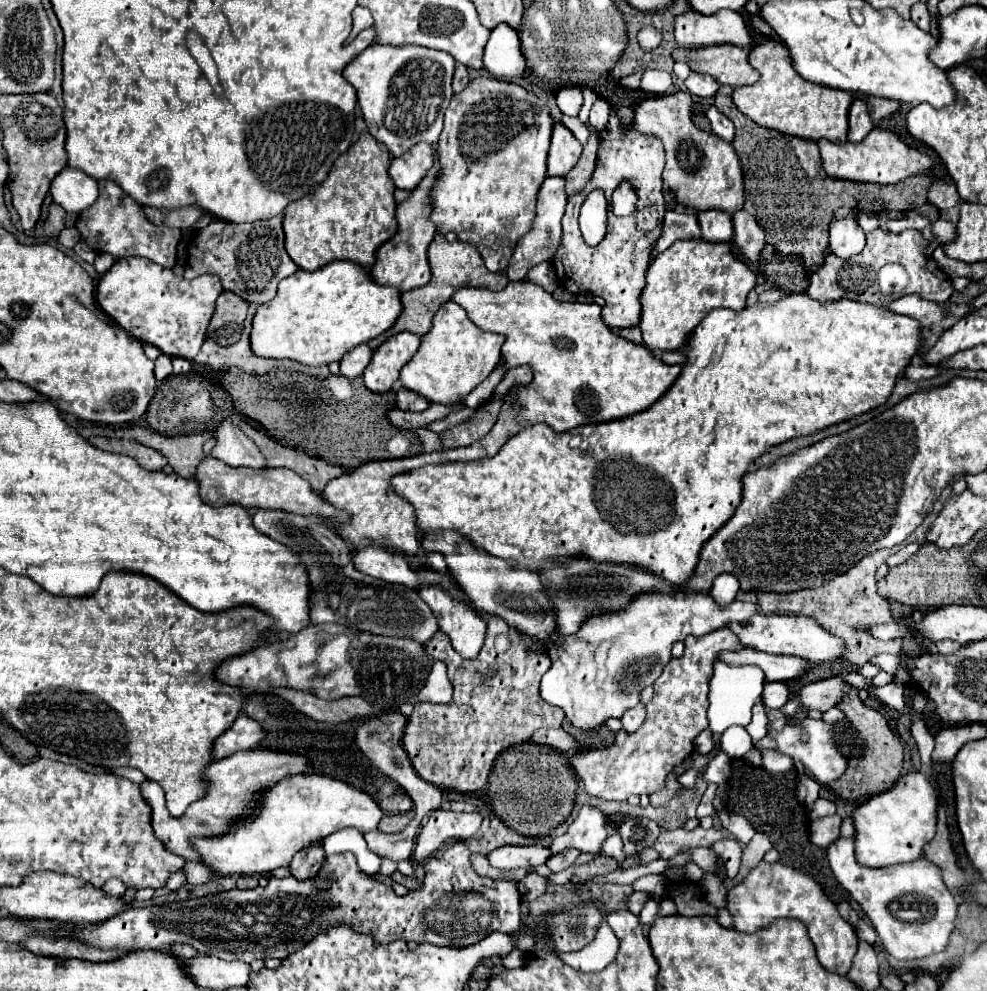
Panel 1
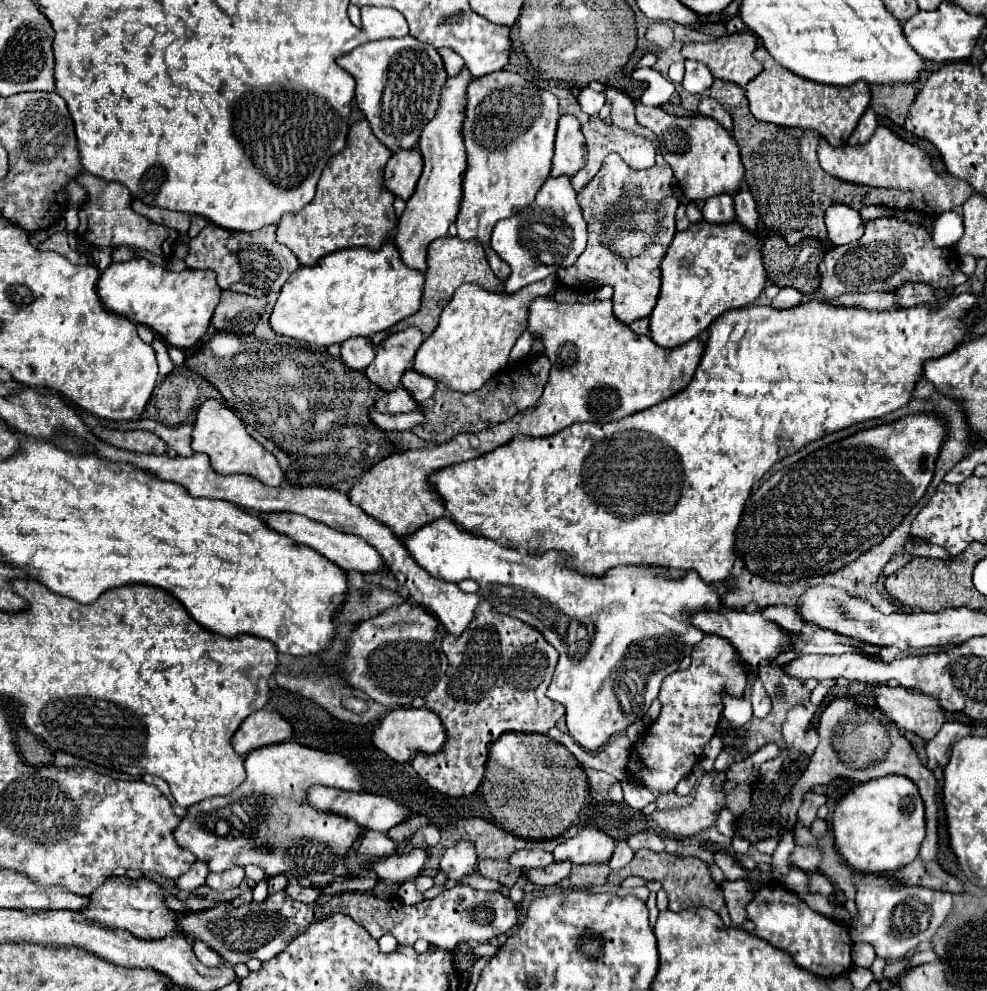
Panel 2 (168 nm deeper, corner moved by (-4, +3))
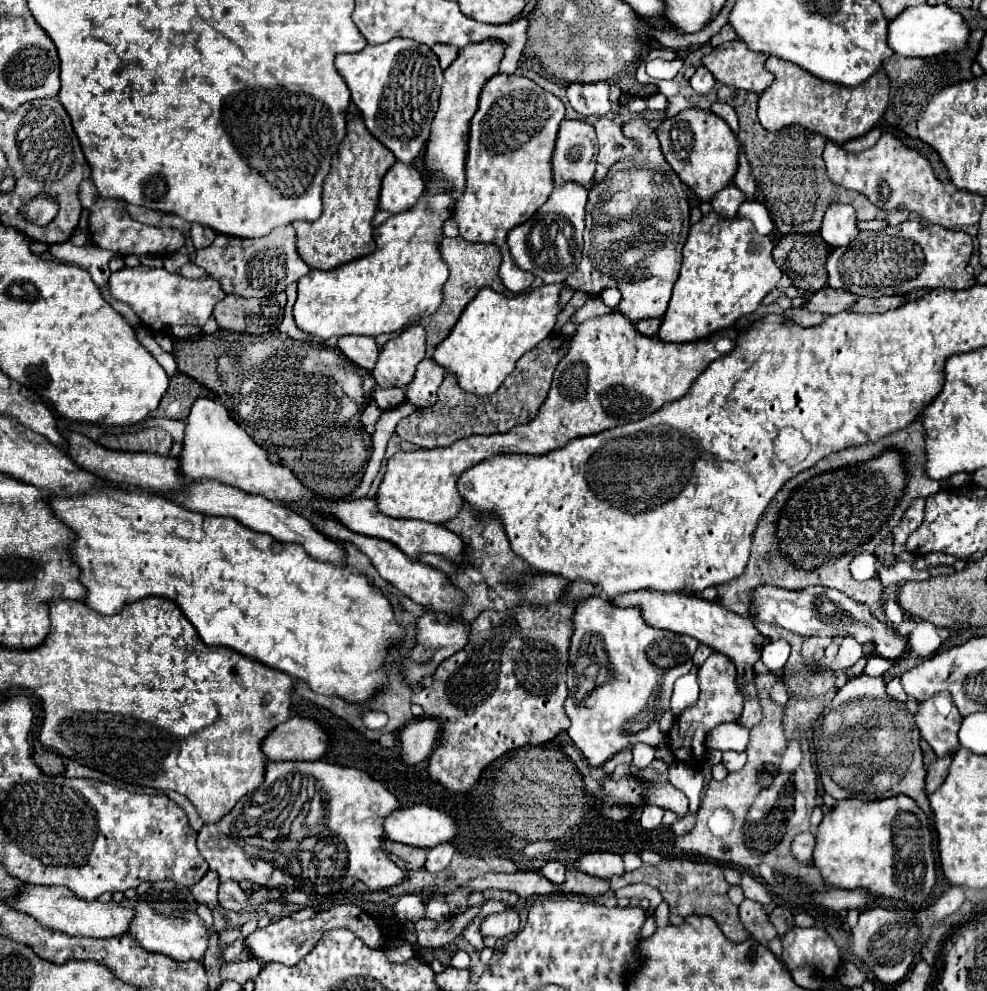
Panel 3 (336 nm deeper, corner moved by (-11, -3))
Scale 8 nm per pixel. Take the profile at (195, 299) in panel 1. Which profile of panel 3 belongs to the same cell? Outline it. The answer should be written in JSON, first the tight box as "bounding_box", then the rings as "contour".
{"bounding_box":[110,267,224,339],"contour":[[[124,267],[110,275],[110,293],[114,299],[132,307],[144,325],[154,331],[168,331],[170,337],[190,339],[202,333],[204,323],[212,317],[214,307],[224,299],[224,291],[214,277],[186,279],[178,273],[170,273],[164,267]]]}

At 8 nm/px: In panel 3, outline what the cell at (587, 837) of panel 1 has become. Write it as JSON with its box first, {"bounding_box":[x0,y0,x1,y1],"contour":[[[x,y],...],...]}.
{"bounding_box":[576,853,624,879],"contour":[[[584,853],[578,859],[576,867],[588,875],[594,875],[600,879],[610,879],[614,875],[624,873],[622,857],[618,857],[616,853]]]}

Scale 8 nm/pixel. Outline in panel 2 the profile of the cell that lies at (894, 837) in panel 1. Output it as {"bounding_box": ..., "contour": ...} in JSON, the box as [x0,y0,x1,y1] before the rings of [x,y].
{"bounding_box":[831,775,925,873],"contour":[[[887,775],[851,787],[833,811],[831,829],[843,865],[859,873],[893,873],[919,855],[925,837],[925,807],[907,777]]]}

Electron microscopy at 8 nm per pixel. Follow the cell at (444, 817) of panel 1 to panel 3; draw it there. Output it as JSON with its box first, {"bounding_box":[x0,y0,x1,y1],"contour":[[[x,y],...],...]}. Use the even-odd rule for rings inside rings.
{"bounding_box":[198,761,406,895],"contour":[[[280,761],[280,763],[268,763],[268,767],[266,767],[266,781],[262,783],[262,793],[264,795],[270,795],[270,797],[274,797],[274,803],[264,803],[264,801],[258,801],[254,795],[248,795],[248,797],[244,797],[244,799],[240,799],[238,801],[238,805],[234,807],[234,813],[238,813],[238,821],[234,821],[234,831],[232,831],[232,813],[228,815],[228,817],[222,817],[218,823],[214,823],[214,825],[204,825],[202,829],[200,829],[200,833],[198,833],[198,849],[200,849],[200,855],[206,859],[206,863],[210,865],[210,869],[212,871],[216,871],[218,875],[220,875],[220,881],[230,881],[230,879],[234,879],[234,881],[244,881],[244,879],[250,879],[252,883],[258,883],[258,885],[262,885],[262,887],[268,887],[268,889],[276,889],[276,887],[292,887],[292,889],[300,889],[300,891],[304,891],[304,889],[314,889],[318,895],[330,895],[330,893],[338,893],[338,891],[346,891],[346,889],[350,889],[352,887],[352,883],[354,881],[362,881],[370,891],[382,891],[382,889],[390,889],[390,887],[394,887],[394,885],[400,885],[404,879],[406,879],[406,873],[384,853],[384,849],[382,849],[382,841],[384,841],[384,831],[382,831],[382,821],[384,821],[384,817],[386,817],[386,813],[392,813],[394,809],[398,809],[398,801],[396,801],[396,797],[380,783],[380,781],[376,781],[376,779],[372,779],[366,771],[360,771],[360,769],[356,769],[356,767],[342,767],[342,765],[334,765],[334,763],[326,763],[326,761]],[[296,781],[296,793],[292,791],[292,783]],[[282,783],[282,785],[280,785]],[[270,787],[270,789],[268,789]],[[314,793],[316,793],[316,797],[314,797]],[[288,795],[290,795],[290,799],[288,799]],[[292,795],[298,795],[298,805],[306,805],[304,807],[304,811],[306,811],[306,821],[304,819],[298,819],[300,823],[298,825],[292,825],[290,827],[290,819],[294,819],[294,815],[290,813],[290,801],[292,801]],[[326,805],[326,807],[324,807]],[[280,811],[282,811],[282,821],[278,823],[276,821],[276,817],[280,815]],[[310,813],[312,813],[312,823],[314,823],[314,855],[310,855],[310,861],[292,861],[292,863],[280,863],[280,859],[294,859],[300,851],[302,851],[302,847],[298,845],[302,839],[304,839],[304,825],[306,823],[310,823]],[[280,825],[282,825],[282,847],[280,849],[276,849],[274,847],[274,843],[276,843],[276,831],[280,831]],[[262,831],[266,831],[266,833],[262,833]],[[336,849],[340,849],[340,851],[336,851]],[[262,857],[266,857],[266,859],[262,859]],[[296,865],[296,867],[294,867]]]}

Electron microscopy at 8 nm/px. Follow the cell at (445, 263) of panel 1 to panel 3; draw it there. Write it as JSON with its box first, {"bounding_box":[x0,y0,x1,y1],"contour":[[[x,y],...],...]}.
{"bounding_box":[420,237,504,347],"contour":[[[442,237],[440,241],[440,255],[444,259],[444,263],[448,265],[450,277],[444,283],[444,299],[442,305],[436,309],[436,313],[432,313],[430,317],[424,317],[420,321],[420,325],[426,329],[428,333],[428,345],[436,347],[456,325],[462,309],[474,299],[474,295],[484,289],[484,287],[492,287],[492,289],[504,289],[500,277],[498,277],[498,267],[500,267],[500,253],[498,247],[494,245],[484,245],[484,243],[468,243],[462,237]]]}

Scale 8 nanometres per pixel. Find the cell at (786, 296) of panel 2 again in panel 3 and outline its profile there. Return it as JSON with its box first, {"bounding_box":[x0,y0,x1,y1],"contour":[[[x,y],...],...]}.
{"bounding_box":[784,305,824,327],"contour":[[[800,305],[800,307],[790,307],[790,309],[786,309],[784,313],[786,313],[786,315],[790,315],[790,317],[792,317],[796,323],[800,323],[802,327],[818,325],[818,323],[822,323],[822,319],[824,319],[824,315],[822,315],[822,313],[808,311],[804,305]]]}

